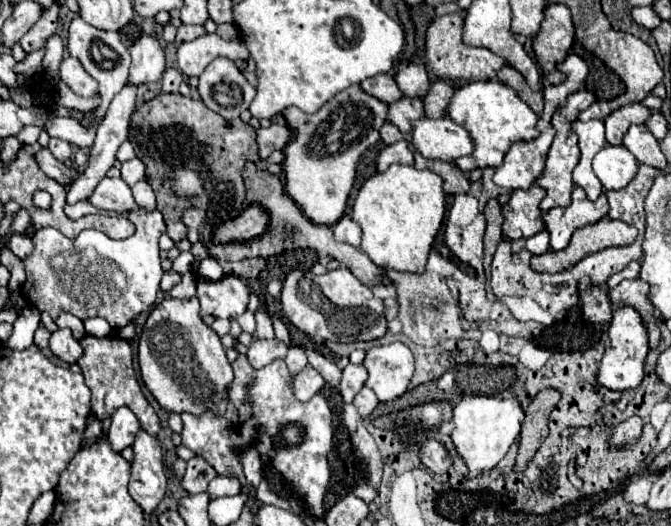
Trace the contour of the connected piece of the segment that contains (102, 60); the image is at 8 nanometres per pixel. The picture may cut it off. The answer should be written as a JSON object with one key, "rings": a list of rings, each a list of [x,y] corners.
{"rings":[[[76,17],[70,23],[70,31],[68,31],[68,51],[72,57],[80,59],[80,63],[84,65],[84,69],[98,81],[100,85],[100,95],[102,95],[102,103],[100,103],[95,112],[95,127],[98,127],[104,119],[109,108],[112,97],[126,85],[128,79],[128,69],[130,69],[130,53],[126,49],[126,45],[120,41],[120,35],[114,31],[100,31],[92,25],[88,25],[84,19]]]}

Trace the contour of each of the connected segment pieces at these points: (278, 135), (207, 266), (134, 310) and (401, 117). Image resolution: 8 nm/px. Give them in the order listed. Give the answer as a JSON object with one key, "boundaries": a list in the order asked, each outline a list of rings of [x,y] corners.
{"boundaries":[[[[272,123],[268,129],[258,129],[258,153],[260,153],[260,161],[258,161],[258,167],[262,167],[268,159],[268,155],[274,151],[274,149],[282,149],[290,139],[290,129],[286,125],[278,125],[278,123]]],[[[200,261],[198,273],[200,273],[204,279],[208,279],[208,281],[218,281],[218,279],[224,277],[222,267],[218,265],[218,261]]],[[[138,207],[134,211],[124,211],[122,215],[136,225],[136,233],[122,241],[110,239],[108,235],[104,235],[102,231],[96,231],[96,229],[84,229],[76,239],[68,239],[54,227],[40,227],[32,237],[32,243],[34,243],[32,255],[22,259],[24,269],[26,269],[26,281],[20,289],[22,297],[30,305],[34,305],[38,311],[50,313],[52,319],[58,319],[60,313],[68,311],[68,313],[80,317],[82,321],[86,321],[90,317],[102,317],[110,323],[112,329],[126,325],[128,321],[136,319],[138,313],[146,311],[150,305],[154,305],[156,293],[160,289],[160,279],[162,279],[158,239],[162,233],[166,233],[166,223],[158,209],[146,211],[144,207]]],[[[402,97],[400,101],[392,103],[388,107],[388,119],[402,131],[402,133],[410,133],[412,131],[412,123],[424,117],[424,105],[422,99],[410,99],[410,97]]]]}

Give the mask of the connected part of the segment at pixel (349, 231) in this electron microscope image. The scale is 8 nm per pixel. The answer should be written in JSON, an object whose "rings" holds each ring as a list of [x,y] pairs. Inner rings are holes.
{"rings":[[[344,215],[336,225],[334,225],[334,237],[338,241],[344,241],[348,245],[356,245],[360,247],[360,239],[362,239],[362,229],[358,223],[354,223],[348,215]]]}

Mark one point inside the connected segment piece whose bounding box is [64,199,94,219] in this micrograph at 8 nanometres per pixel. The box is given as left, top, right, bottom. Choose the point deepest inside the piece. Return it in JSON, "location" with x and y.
{"location":[73,211]}

